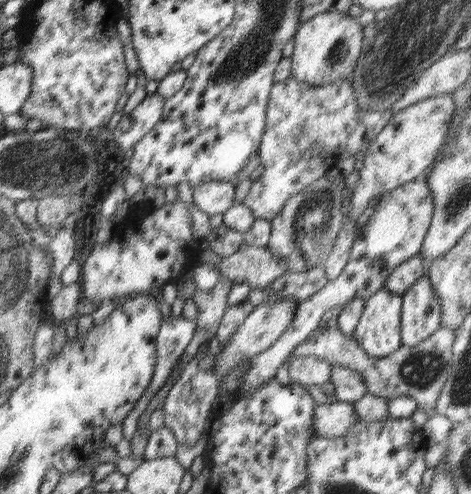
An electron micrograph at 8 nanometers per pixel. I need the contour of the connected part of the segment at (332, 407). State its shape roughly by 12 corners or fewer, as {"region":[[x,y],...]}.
{"region":[[318,403],[312,426],[336,438],[360,420],[352,403]]}

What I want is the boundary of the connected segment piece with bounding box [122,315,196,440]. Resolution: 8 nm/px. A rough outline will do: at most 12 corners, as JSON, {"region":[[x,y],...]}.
{"region":[[181,315],[163,320],[149,387],[123,420],[131,440],[138,418],[164,385],[196,331]]}

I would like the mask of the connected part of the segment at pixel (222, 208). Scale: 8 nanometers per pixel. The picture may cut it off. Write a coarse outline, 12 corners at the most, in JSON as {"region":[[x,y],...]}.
{"region":[[237,180],[194,187],[193,203],[206,214],[233,205]]}

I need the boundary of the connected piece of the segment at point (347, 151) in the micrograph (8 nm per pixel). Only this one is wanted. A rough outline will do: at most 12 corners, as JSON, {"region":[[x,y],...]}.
{"region":[[350,76],[274,84],[242,202],[274,220],[336,162],[363,159],[390,114]]}

